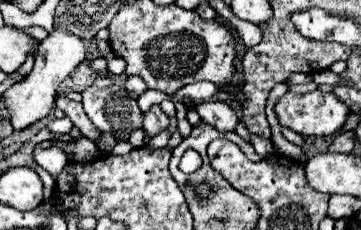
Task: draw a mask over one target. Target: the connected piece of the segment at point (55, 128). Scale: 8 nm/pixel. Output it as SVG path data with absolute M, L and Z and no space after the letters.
M63 117L63 119L53 119L47 129L51 129L51 131L57 133L57 135L67 135L67 133L71 131L71 127L73 127L71 119L69 119L69 117Z

